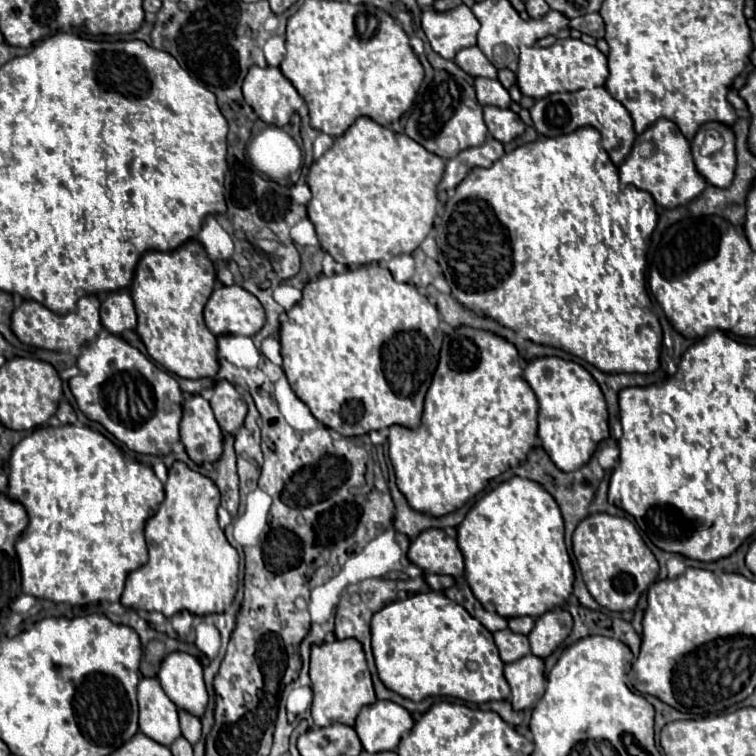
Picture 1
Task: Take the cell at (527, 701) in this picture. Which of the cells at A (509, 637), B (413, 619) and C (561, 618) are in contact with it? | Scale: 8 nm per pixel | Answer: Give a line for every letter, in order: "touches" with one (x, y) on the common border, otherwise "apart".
A: touches (516, 660)
B: touches (506, 681)
C: touches (537, 656)

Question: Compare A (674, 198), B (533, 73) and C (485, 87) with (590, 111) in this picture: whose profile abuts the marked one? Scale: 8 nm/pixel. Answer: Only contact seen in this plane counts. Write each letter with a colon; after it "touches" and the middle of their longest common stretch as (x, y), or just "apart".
A: touches (629, 152)
B: touches (557, 92)
C: apart

